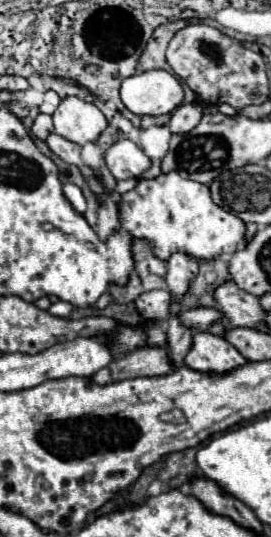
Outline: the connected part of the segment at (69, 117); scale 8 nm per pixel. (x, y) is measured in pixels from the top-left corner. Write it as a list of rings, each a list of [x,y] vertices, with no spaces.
[[[65,96],[53,114],[55,132],[71,142],[87,144],[97,142],[107,126],[103,112],[77,96]]]

